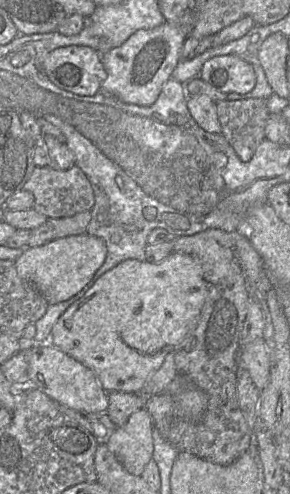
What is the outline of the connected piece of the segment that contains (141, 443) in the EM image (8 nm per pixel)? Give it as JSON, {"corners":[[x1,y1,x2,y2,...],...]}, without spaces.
{"corners":[[134,412,124,425,116,428,106,446,129,473,141,476,154,451,149,412]]}

